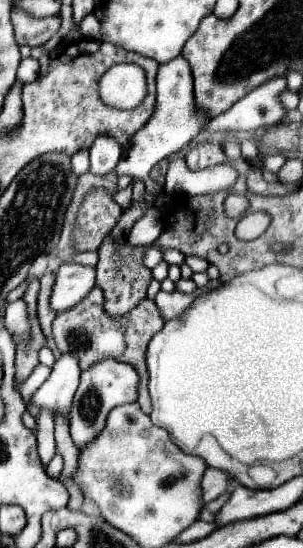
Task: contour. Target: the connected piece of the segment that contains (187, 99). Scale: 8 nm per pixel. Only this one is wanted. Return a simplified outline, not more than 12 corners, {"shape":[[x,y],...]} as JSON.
{"shape":[[181,56],[157,72],[155,116],[131,138],[117,176],[149,177],[187,146],[199,120],[191,68]]}

